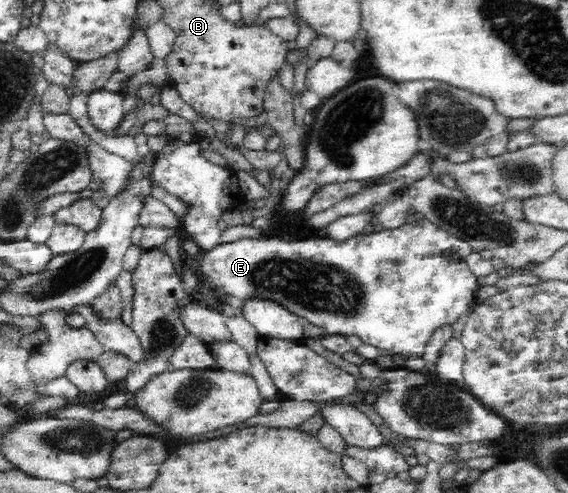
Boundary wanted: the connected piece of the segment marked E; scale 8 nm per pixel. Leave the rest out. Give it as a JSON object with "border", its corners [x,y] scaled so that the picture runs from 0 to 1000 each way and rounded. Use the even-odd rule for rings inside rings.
{"border":[[[736,440],[725,454],[710,454],[701,465],[692,469],[673,467],[669,471],[653,471],[651,475],[630,475],[609,489],[597,491],[581,485],[565,475],[553,475],[549,481],[509,489],[488,479],[475,479],[470,485],[440,485],[438,481],[423,483],[412,493],[396,493],[382,497],[377,505],[354,509],[349,523],[342,527],[336,521],[327,521],[336,546],[356,562],[371,582],[379,582],[396,594],[417,602],[421,606],[438,606],[438,602],[454,602],[456,606],[479,606],[481,611],[498,619],[502,627],[516,637],[537,647],[537,655],[558,659],[569,667],[567,682],[586,677],[618,682],[629,680],[637,696],[658,700],[669,710],[692,710],[692,716],[708,720],[710,726],[734,726],[745,720],[745,704],[755,684],[759,684],[766,667],[773,663],[798,657],[817,639],[829,621],[836,615],[838,592],[845,582],[840,570],[840,560],[826,546],[817,525],[831,513],[831,503],[826,493],[815,485],[805,483],[790,475],[787,469],[776,467],[764,452],[752,448],[745,440]],[[787,513],[801,513],[805,525],[787,525]]]}

